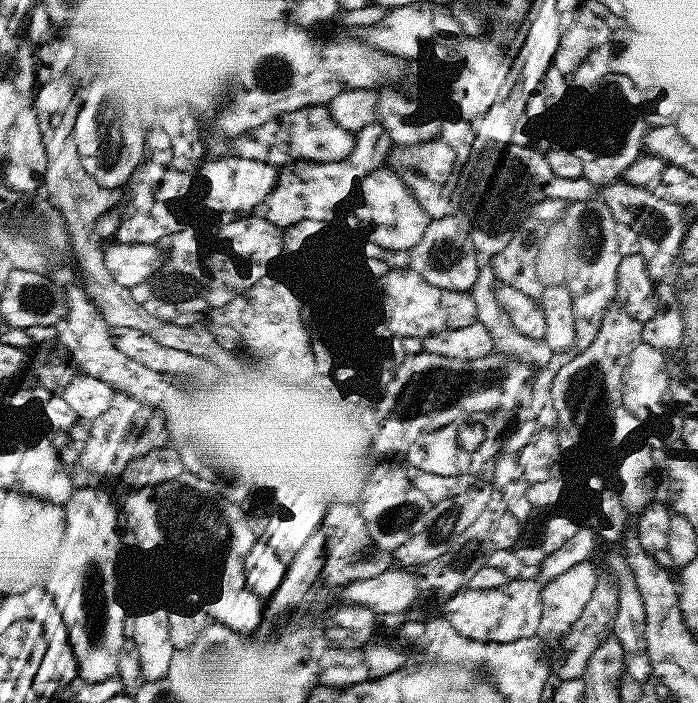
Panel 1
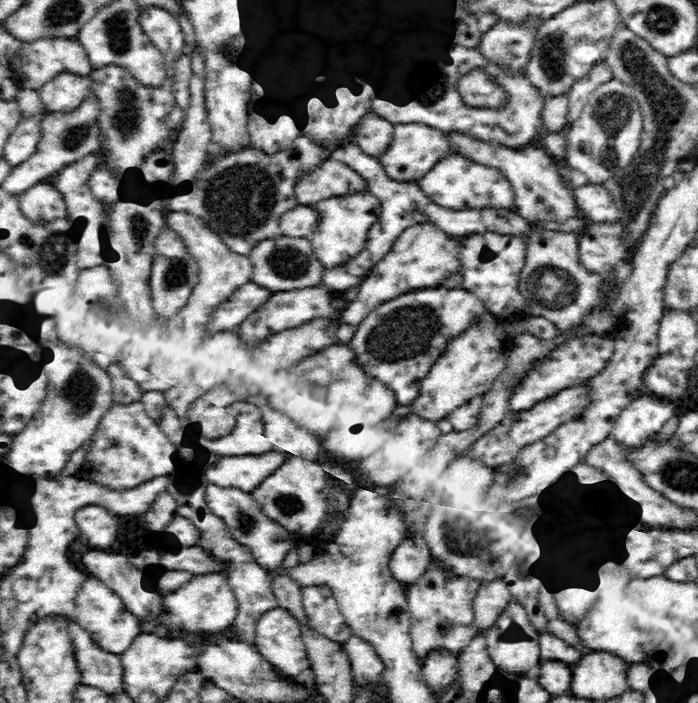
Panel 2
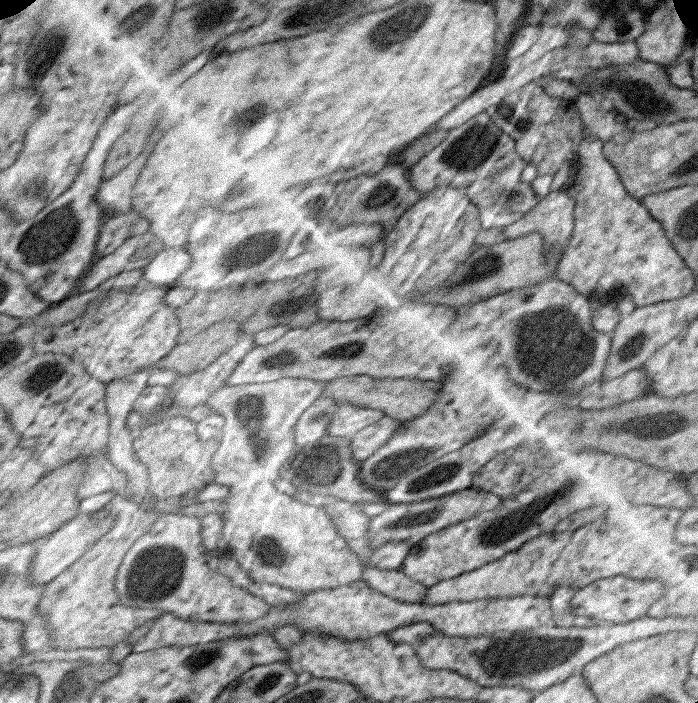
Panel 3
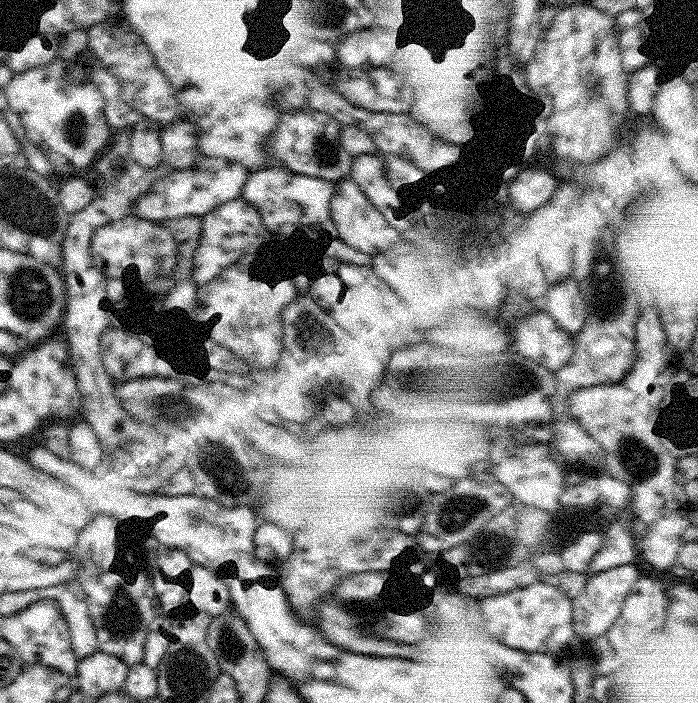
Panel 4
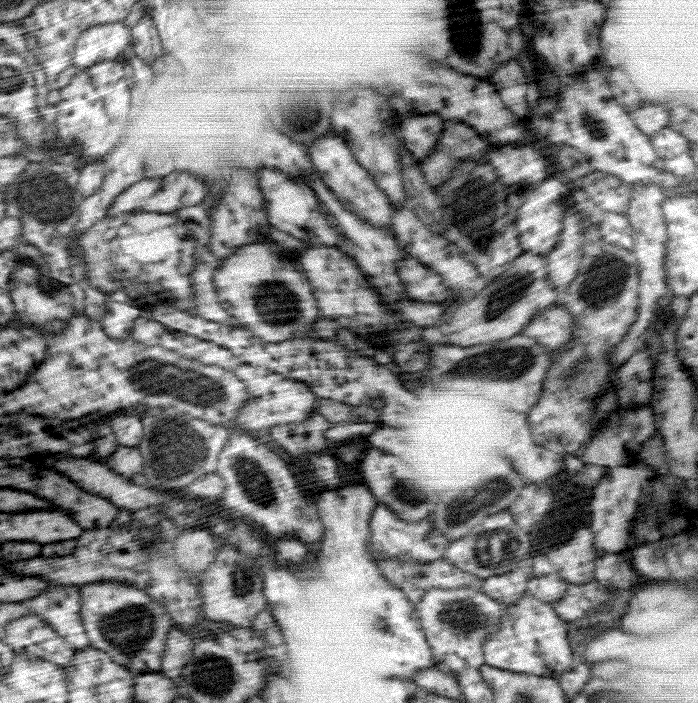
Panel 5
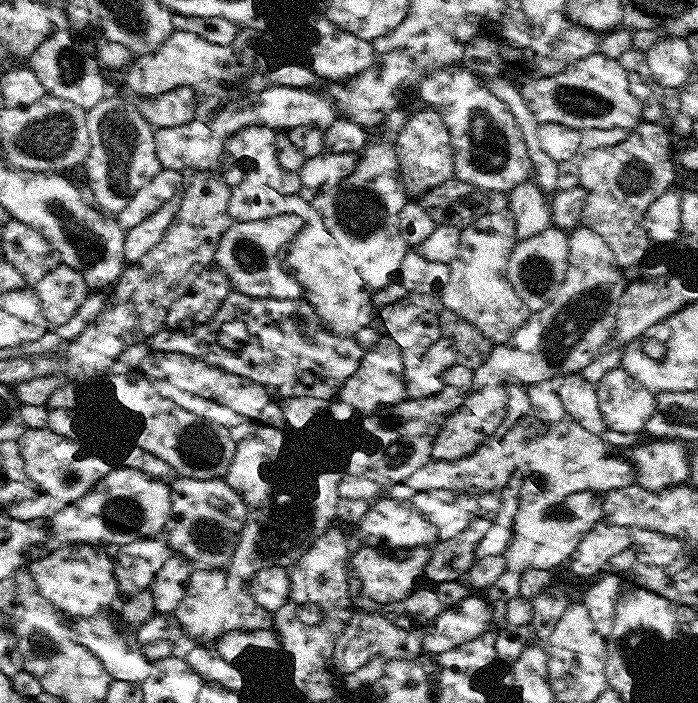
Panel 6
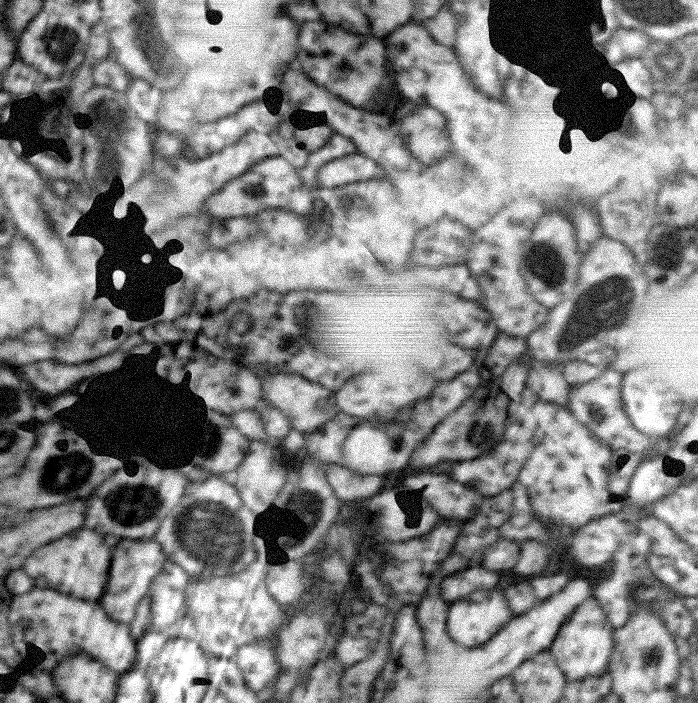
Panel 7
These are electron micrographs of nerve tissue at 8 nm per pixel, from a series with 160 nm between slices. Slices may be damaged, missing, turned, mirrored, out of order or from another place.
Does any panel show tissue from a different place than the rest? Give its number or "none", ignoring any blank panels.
3

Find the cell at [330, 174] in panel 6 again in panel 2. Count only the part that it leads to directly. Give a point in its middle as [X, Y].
[332, 179]

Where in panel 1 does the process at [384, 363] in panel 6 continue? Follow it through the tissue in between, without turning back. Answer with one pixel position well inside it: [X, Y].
[428, 393]

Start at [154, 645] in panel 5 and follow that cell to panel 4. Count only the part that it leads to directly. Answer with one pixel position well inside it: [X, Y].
[119, 599]

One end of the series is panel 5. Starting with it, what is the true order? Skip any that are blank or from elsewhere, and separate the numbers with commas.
5, 4, 1, 2, 7, 6

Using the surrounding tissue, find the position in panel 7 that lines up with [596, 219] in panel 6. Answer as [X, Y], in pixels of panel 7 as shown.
[608, 221]

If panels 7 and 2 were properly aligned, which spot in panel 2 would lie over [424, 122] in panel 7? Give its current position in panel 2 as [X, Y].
[277, 138]

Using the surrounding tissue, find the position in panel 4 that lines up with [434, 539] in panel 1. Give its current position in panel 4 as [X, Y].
[442, 535]

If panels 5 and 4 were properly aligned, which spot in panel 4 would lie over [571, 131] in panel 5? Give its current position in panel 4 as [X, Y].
[579, 155]

